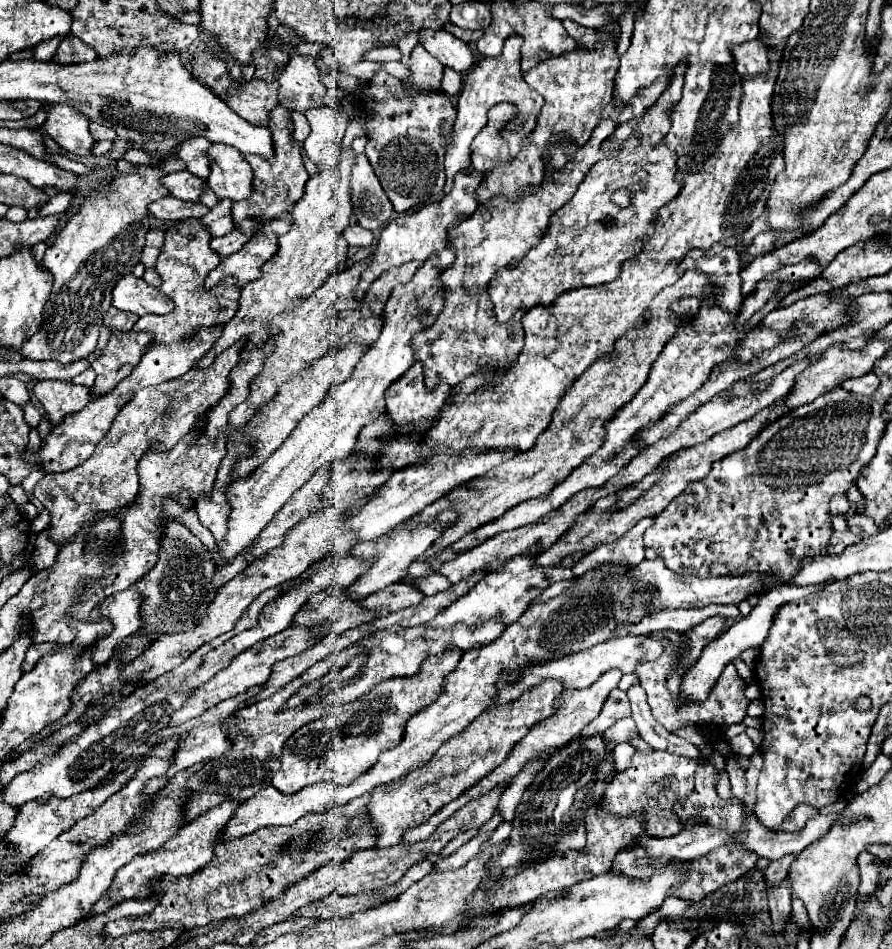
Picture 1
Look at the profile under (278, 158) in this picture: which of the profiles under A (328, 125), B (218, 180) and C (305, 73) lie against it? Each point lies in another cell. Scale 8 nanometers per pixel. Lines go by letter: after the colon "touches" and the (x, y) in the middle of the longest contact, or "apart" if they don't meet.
A: touches (302, 151)
B: touches (252, 180)
C: touches (285, 107)

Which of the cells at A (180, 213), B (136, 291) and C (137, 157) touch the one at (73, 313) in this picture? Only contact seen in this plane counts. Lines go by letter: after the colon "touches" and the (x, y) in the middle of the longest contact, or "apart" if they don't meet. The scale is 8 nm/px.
A: touches (153, 202)
B: touches (116, 284)
C: touches (143, 165)

